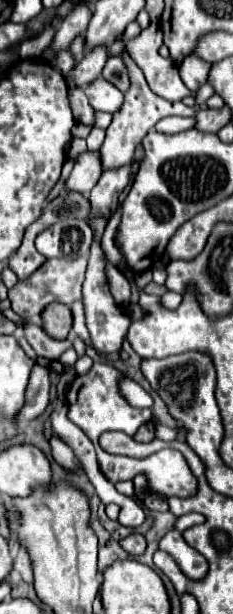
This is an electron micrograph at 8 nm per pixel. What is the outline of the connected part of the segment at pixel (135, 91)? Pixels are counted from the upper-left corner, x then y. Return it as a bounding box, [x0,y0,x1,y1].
[101,53,197,171]

